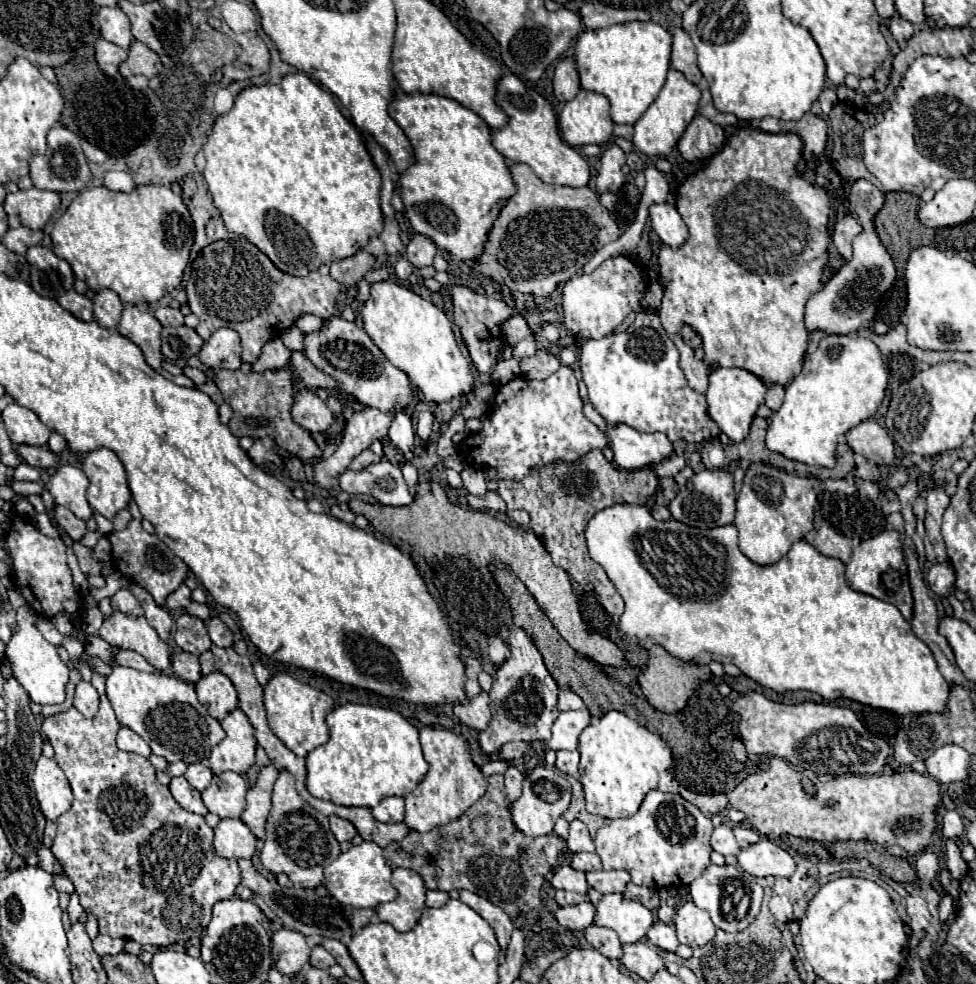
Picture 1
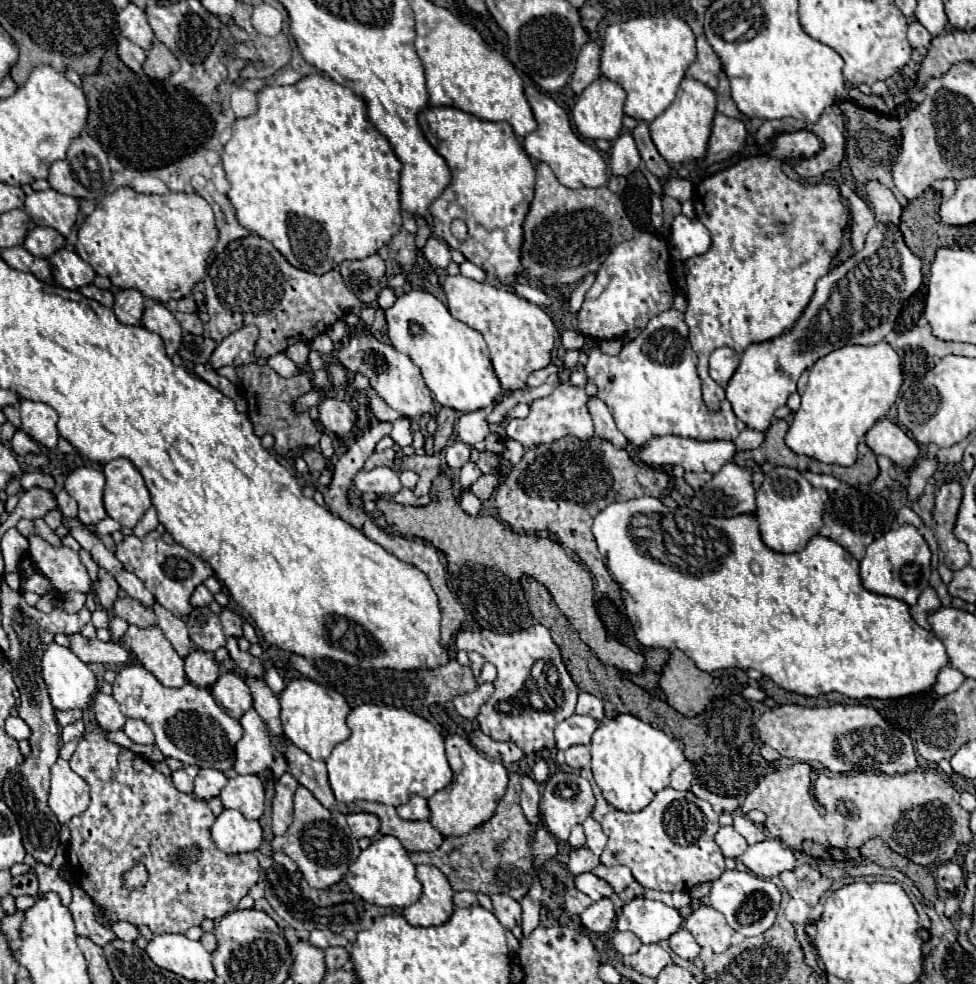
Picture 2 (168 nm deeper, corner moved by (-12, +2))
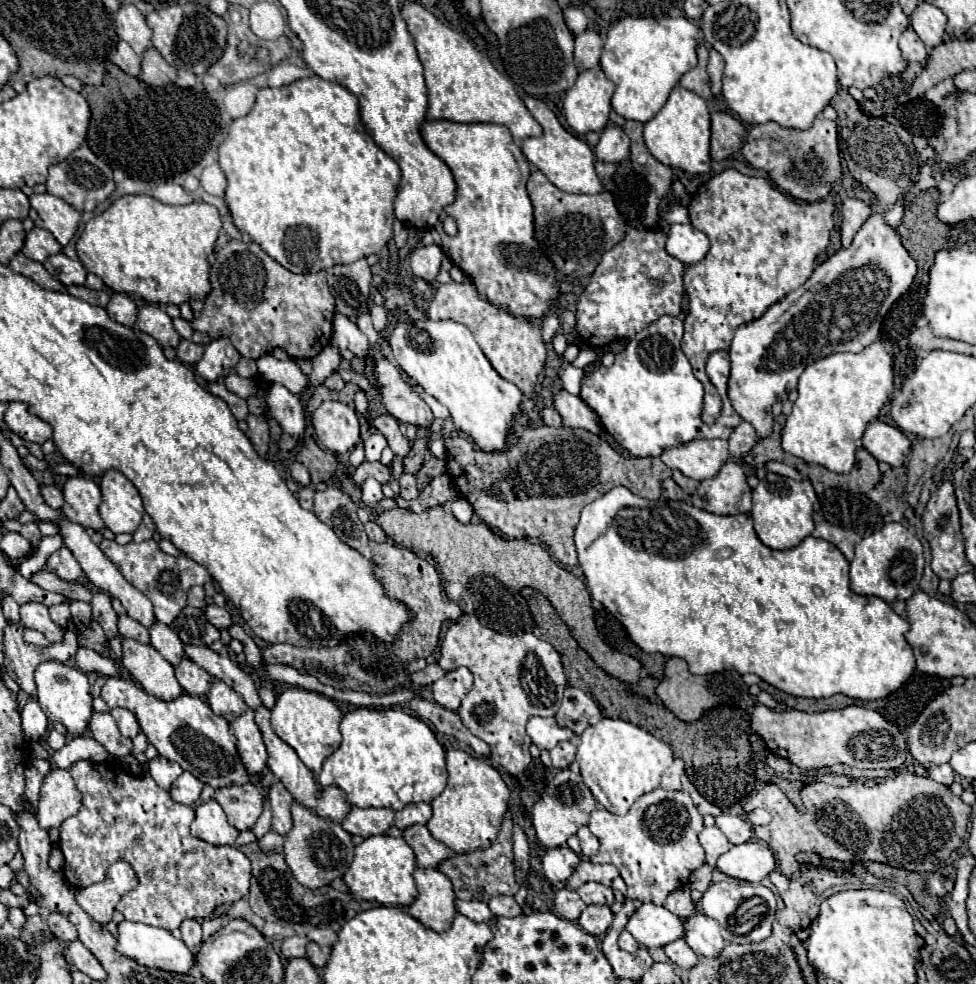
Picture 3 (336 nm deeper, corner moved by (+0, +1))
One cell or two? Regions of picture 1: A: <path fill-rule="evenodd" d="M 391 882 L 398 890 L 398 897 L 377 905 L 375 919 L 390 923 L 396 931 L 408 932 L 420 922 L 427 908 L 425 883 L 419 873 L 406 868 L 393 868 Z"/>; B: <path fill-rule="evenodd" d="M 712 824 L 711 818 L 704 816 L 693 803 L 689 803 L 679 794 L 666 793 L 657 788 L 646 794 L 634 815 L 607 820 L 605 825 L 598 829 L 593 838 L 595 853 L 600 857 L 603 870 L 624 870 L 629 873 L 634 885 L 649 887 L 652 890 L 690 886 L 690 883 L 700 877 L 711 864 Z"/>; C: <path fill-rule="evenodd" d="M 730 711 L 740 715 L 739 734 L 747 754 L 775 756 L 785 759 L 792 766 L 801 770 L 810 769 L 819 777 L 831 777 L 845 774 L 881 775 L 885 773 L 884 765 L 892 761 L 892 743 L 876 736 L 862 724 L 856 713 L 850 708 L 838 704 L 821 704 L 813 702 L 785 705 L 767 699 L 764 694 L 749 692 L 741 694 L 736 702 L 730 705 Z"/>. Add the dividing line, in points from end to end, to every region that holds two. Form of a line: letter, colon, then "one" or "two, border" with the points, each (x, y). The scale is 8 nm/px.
A: one
B: one
C: one

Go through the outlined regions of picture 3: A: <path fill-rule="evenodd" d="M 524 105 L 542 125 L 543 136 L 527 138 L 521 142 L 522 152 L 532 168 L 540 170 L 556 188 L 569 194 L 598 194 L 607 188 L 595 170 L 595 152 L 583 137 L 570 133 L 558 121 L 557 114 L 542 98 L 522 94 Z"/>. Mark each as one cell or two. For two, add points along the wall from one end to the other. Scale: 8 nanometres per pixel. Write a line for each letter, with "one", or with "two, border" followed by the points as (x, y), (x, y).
A: one

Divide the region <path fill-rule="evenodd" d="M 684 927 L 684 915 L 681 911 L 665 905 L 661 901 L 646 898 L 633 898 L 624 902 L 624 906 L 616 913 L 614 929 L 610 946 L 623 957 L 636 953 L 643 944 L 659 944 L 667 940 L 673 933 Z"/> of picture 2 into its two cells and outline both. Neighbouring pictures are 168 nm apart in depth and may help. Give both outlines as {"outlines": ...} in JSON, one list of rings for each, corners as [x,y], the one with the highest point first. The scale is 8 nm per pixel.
{"outlines":[[[[633,898],[616,913],[614,929],[634,933],[643,944],[659,944],[684,927],[681,911],[661,901]]],[[[615,930],[613,935],[610,946],[623,957],[633,955],[643,945],[634,933]]]]}

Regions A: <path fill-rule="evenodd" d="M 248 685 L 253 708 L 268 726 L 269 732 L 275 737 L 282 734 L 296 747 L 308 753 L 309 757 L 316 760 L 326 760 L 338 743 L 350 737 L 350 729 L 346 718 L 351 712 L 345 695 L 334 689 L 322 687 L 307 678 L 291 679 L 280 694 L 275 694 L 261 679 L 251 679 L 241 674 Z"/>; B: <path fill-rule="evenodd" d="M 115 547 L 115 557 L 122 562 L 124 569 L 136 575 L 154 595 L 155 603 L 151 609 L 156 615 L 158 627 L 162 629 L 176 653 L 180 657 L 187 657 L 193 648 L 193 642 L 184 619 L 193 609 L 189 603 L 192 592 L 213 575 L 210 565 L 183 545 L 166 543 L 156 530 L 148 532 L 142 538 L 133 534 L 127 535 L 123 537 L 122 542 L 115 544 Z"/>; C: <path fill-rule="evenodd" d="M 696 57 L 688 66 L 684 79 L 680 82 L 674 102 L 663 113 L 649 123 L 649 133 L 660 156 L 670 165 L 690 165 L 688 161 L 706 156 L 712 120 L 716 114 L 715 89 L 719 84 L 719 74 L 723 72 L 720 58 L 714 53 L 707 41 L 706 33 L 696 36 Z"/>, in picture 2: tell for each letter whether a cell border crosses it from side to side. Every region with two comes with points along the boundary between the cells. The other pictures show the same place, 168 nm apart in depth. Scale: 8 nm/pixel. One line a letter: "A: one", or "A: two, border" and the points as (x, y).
A: two, border (277, 694), (279, 705), (278, 718), (283, 733)
B: two, border (155, 601), (157, 600), (183, 619)
C: two, border (686, 74), (700, 80), (714, 90)

